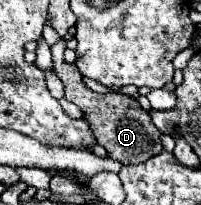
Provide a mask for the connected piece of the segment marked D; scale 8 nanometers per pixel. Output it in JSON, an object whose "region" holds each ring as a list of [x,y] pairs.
{"region":[[[65,40],[57,42],[53,48],[53,64],[55,72],[61,78],[65,86],[65,100],[77,104],[89,122],[89,128],[93,130],[95,142],[107,150],[107,156],[113,160],[119,160],[121,164],[141,164],[149,160],[151,156],[157,156],[157,152],[163,150],[161,144],[161,132],[155,128],[151,122],[151,116],[139,106],[135,98],[123,96],[123,94],[97,94],[89,90],[83,84],[83,76],[77,70],[75,64],[65,64],[63,62],[63,52],[65,52]]]}

